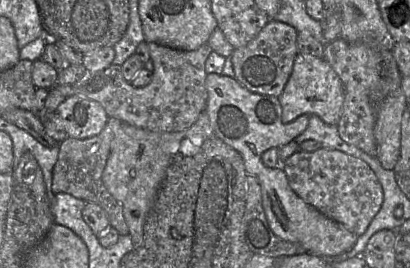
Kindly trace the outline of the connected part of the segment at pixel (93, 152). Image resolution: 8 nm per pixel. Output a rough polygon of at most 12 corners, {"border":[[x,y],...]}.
{"border":[[122,123],[83,140],[62,141],[52,189],[106,212],[120,235],[129,228],[102,173]]}

